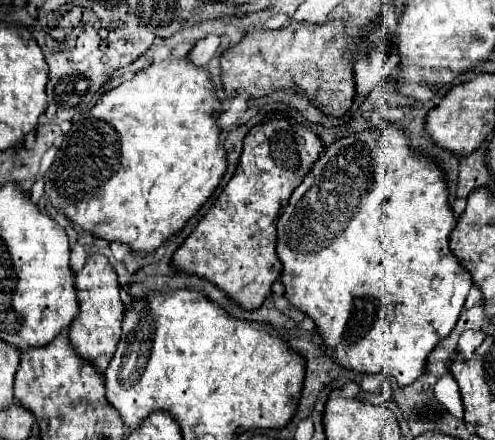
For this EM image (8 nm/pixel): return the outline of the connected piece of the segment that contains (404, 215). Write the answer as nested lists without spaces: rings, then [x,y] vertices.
[[[393,126],[385,130],[365,130],[347,138],[337,140],[335,144],[327,146],[319,156],[313,170],[305,176],[305,180],[295,188],[285,212],[277,220],[277,256],[283,265],[280,281],[285,287],[285,298],[291,306],[307,314],[315,326],[323,344],[333,350],[333,362],[337,366],[361,372],[361,374],[385,374],[397,380],[397,386],[403,388],[413,384],[423,372],[429,354],[433,348],[451,334],[455,328],[467,294],[471,290],[469,274],[457,266],[457,258],[449,254],[449,234],[457,224],[451,206],[447,204],[447,182],[443,172],[437,168],[435,162],[415,154],[407,146],[407,138]]]

